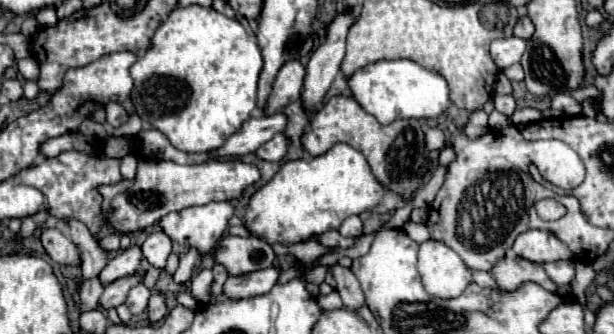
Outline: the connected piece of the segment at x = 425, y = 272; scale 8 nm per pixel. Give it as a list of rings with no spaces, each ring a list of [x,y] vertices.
[[[428,240],[418,250],[418,272],[424,288],[436,298],[456,298],[472,282],[472,272],[464,260],[446,244]]]

